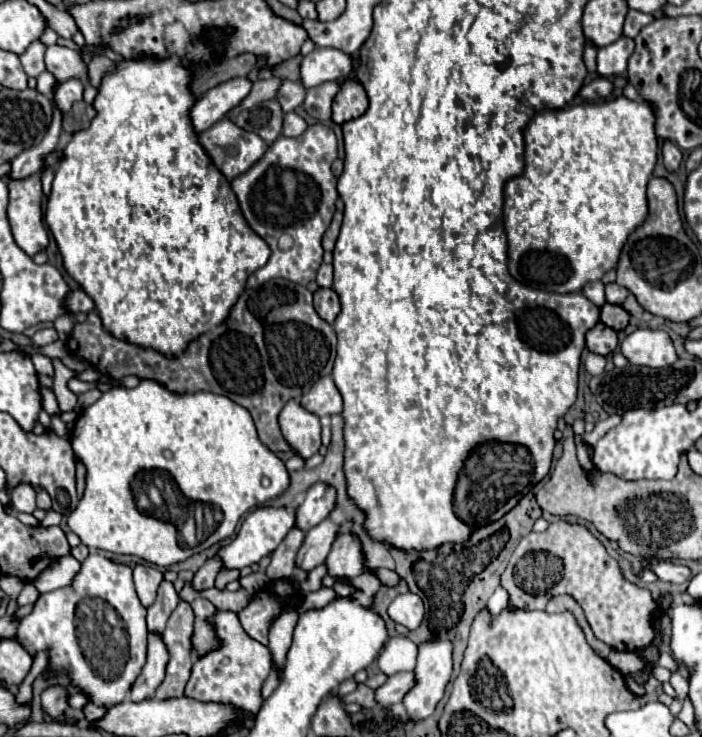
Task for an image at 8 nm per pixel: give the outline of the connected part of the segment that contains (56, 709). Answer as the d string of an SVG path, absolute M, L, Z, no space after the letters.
M50 686L50 688L46 688L44 692L42 692L42 710L50 716L50 718L60 718L62 714L64 714L64 710L66 710L66 698L68 698L68 694L66 694L66 690L64 688L60 688L60 686Z

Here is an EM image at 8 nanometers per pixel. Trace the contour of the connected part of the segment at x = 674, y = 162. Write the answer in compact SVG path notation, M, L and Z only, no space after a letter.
M664 140L662 142L662 158L664 158L664 166L670 170L670 172L674 172L674 170L678 170L678 166L680 166L680 162L682 162L682 154L680 154L680 150L678 150L678 146L674 144L674 142L670 142L670 140Z

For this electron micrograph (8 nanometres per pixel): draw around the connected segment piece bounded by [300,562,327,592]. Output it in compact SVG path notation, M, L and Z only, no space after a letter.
M323 562L320 566L308 573L305 582L300 584L300 589L304 592L314 592L322 587L322 578L327 574L326 565Z

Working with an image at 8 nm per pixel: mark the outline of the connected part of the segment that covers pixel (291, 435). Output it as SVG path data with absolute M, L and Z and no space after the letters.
M290 400L280 416L278 424L286 444L300 458L310 458L320 448L320 418L304 410L296 400Z

